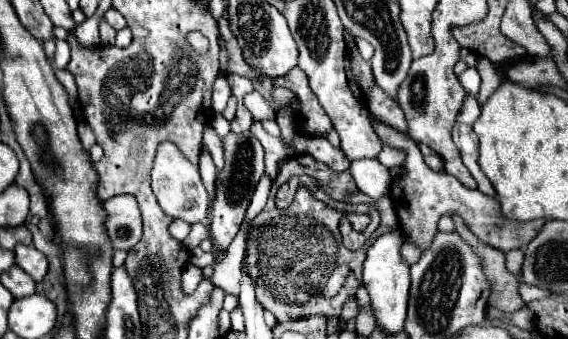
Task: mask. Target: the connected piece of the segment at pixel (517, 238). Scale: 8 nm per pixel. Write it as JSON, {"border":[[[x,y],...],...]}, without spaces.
{"border":[[[370,115],[370,123],[384,145],[400,149],[406,155],[406,161],[402,163],[402,173],[398,177],[394,177],[390,183],[390,199],[392,199],[394,211],[398,215],[398,225],[400,225],[404,239],[408,243],[416,245],[422,253],[430,247],[430,243],[436,235],[436,229],[438,229],[438,219],[444,215],[462,217],[464,223],[468,225],[468,229],[482,243],[498,249],[502,253],[508,253],[512,249],[524,249],[540,233],[544,221],[524,221],[524,223],[522,221],[504,221],[504,217],[500,217],[500,203],[496,199],[486,197],[480,191],[466,189],[456,177],[448,175],[446,171],[432,171],[424,163],[418,145],[406,133],[400,133],[396,129],[392,129],[390,125],[380,123],[372,115]]]}

